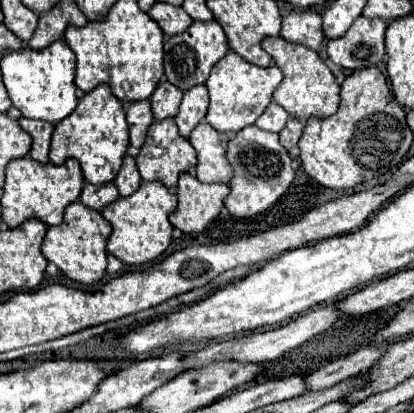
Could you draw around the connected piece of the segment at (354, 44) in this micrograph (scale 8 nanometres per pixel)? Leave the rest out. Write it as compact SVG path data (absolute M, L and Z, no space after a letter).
M359 16L341 38L329 40L329 60L349 70L375 66L385 54L385 28L387 22L381 18Z

